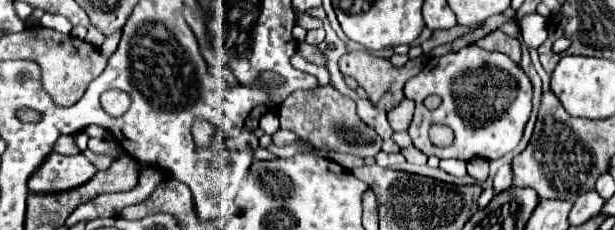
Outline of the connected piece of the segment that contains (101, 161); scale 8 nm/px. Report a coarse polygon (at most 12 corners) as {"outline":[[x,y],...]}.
{"outline":[[89,149],[83,155],[97,167],[107,169],[114,158],[109,155],[97,155]]}

